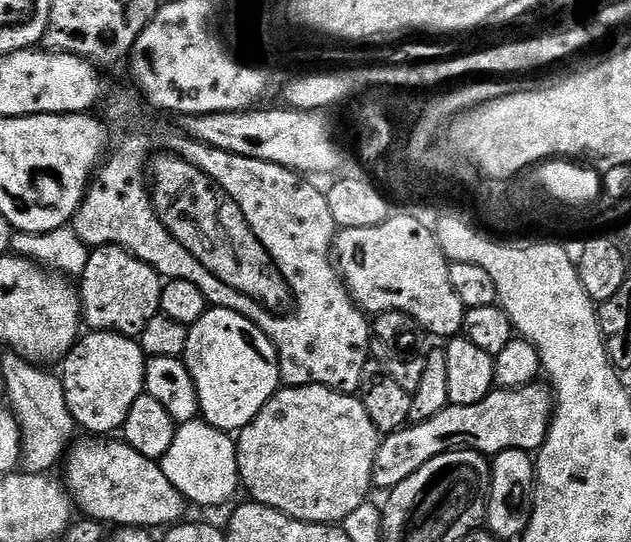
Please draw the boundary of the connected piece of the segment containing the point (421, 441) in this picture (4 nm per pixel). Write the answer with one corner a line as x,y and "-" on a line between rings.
542,382
526,384
522,388
491,390
472,406
450,404
427,420
407,423
397,432
381,437
374,454
373,487
389,490
424,466
428,458
456,448
470,448
490,458
509,448
537,450
542,447
552,415
553,393

